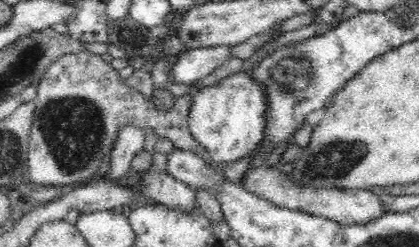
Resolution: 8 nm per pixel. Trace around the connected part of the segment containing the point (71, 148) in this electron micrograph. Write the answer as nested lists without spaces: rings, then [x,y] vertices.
[[[311,24],[295,31],[283,33],[283,35],[278,36],[277,39],[259,48],[247,61],[236,58],[229,59],[227,63],[215,69],[211,75],[192,83],[189,87],[190,91],[183,97],[177,98],[173,107],[168,111],[159,110],[151,100],[147,100],[147,97],[143,97],[141,92],[127,85],[124,79],[120,77],[118,71],[111,67],[108,57],[95,52],[89,52],[88,50],[79,54],[71,53],[62,55],[58,61],[49,65],[49,68],[45,71],[45,75],[43,75],[43,79],[41,79],[40,84],[37,85],[37,95],[34,99],[34,122],[32,123],[30,132],[26,173],[29,174],[30,181],[39,186],[51,185],[69,189],[80,184],[87,184],[87,181],[91,179],[93,175],[97,175],[97,171],[99,171],[103,159],[109,157],[111,152],[113,152],[114,146],[118,141],[119,133],[122,131],[121,127],[125,127],[127,123],[135,127],[140,127],[141,130],[149,129],[150,127],[155,134],[157,134],[158,138],[169,139],[175,145],[176,149],[185,152],[195,152],[195,154],[199,155],[207,164],[212,166],[211,156],[199,145],[199,142],[193,138],[188,126],[188,113],[190,112],[191,101],[196,91],[207,86],[216,85],[225,79],[228,74],[243,73],[244,75],[250,75],[261,59],[265,59],[269,53],[272,53],[276,48],[281,47],[281,45],[291,45],[291,43],[297,43],[297,41],[305,41],[305,39],[309,39],[309,37],[323,35],[323,33],[331,31],[334,27],[335,26],[332,26],[330,28],[327,24]]]

